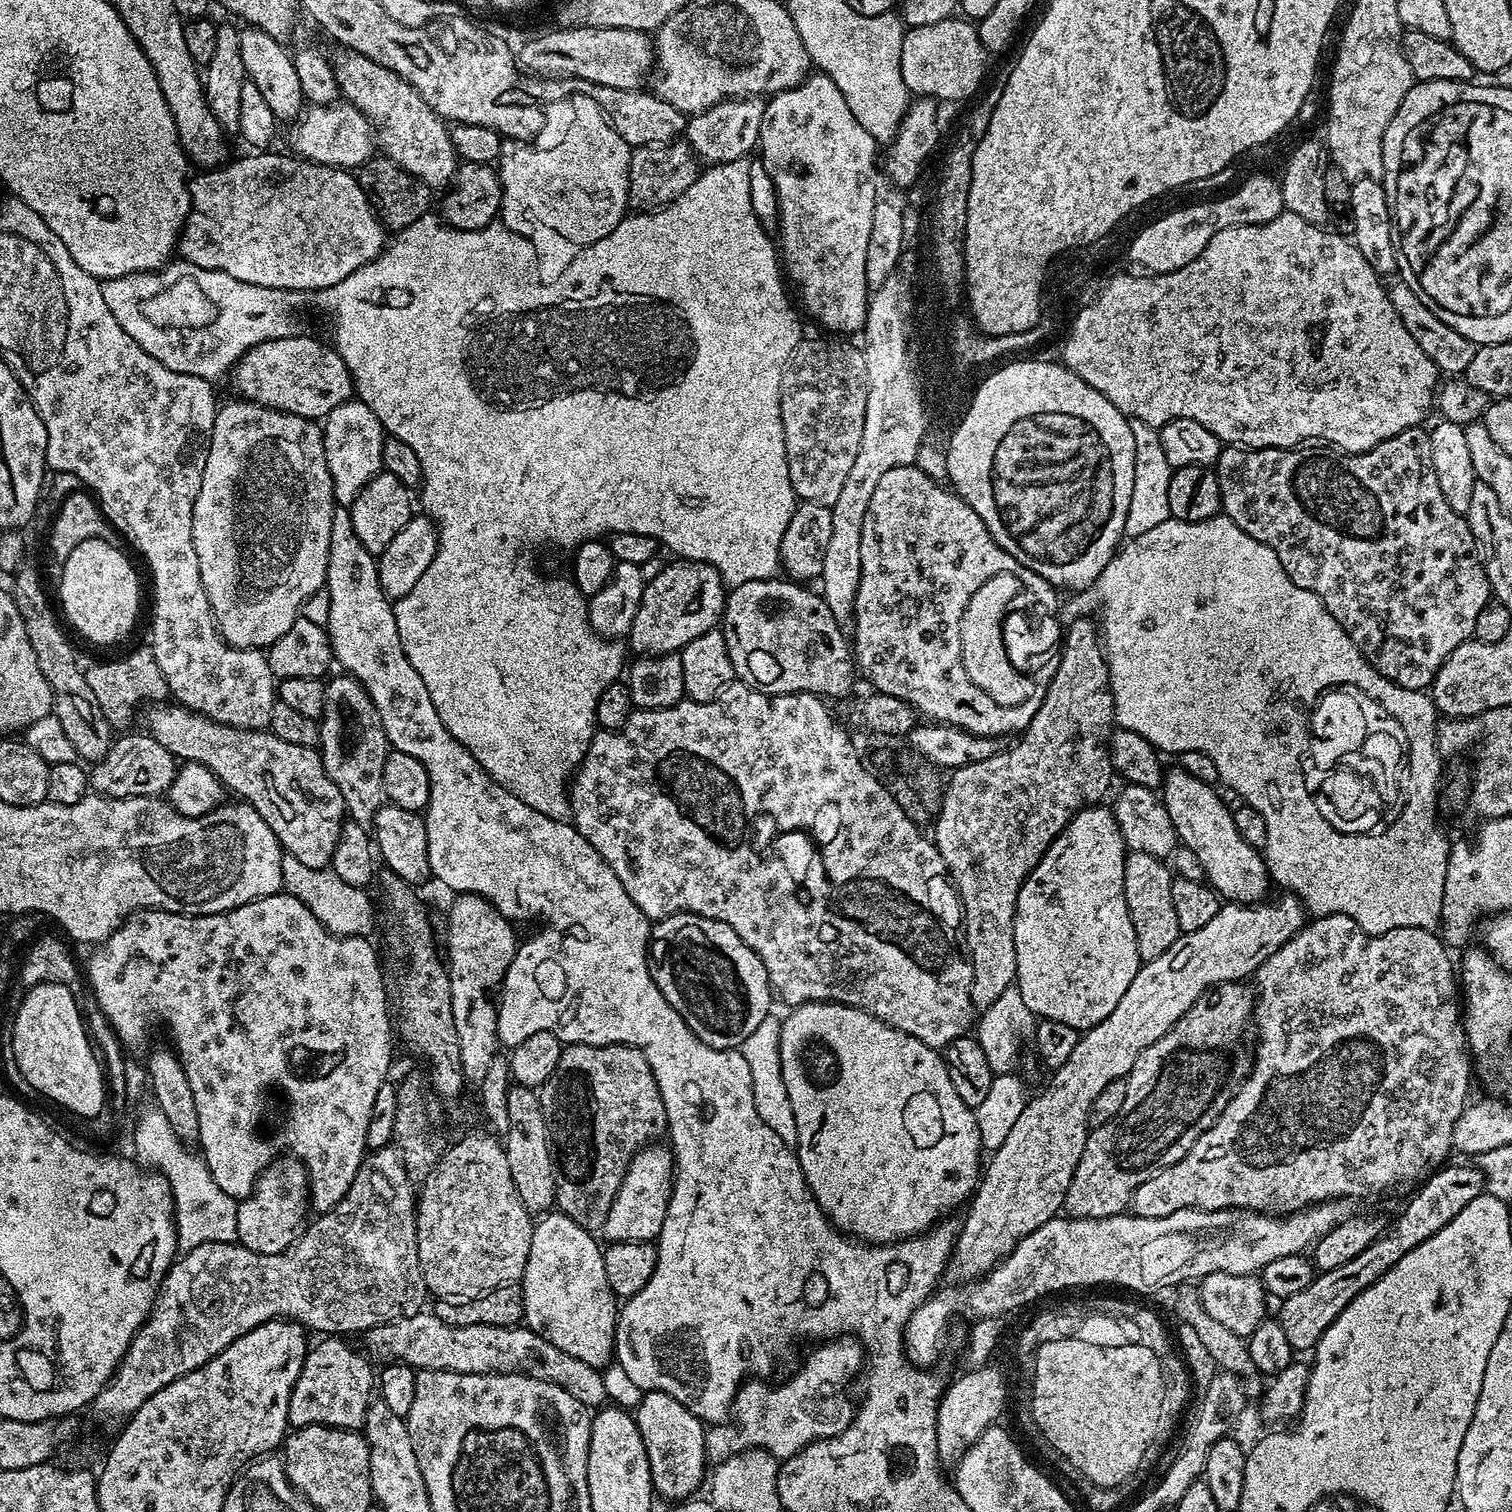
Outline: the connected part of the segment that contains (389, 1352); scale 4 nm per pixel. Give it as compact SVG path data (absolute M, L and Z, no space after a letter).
M416 1310L368 1329L362 1340L363 1347L380 1362L403 1362L417 1370L462 1374L522 1372L539 1380L554 1382L590 1410L599 1410L609 1403L608 1388L604 1385L605 1373L601 1369L586 1366L586 1362L579 1358L570 1358L570 1354L558 1350L558 1346L546 1342L546 1338L534 1334L526 1326L454 1326L442 1322L442 1318L431 1311Z

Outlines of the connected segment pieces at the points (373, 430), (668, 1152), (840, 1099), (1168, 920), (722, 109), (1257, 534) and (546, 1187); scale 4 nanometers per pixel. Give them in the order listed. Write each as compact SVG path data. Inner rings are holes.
M358 398L334 406L322 421L326 466L332 479L332 498L337 505L351 506L354 498L383 469L383 442L386 437L378 414Z
M649 1142L628 1164L626 1174L622 1178L622 1186L618 1186L618 1194L610 1206L610 1214L606 1214L606 1222L602 1229L605 1241L618 1242L652 1242L662 1230L662 1222L666 1222L666 1210L672 1197L672 1177L674 1175L674 1157L671 1147L660 1145L660 1142Z
M809 1002L797 1004L789 1012L792 1013L780 1020L782 1082L786 1082L786 1094L790 1094L790 1106L798 1126L798 1142L794 1145L794 1151L800 1157L808 1189L814 1194L818 1206L837 1230L869 1246L893 1244L896 1240L906 1240L910 1236L925 1235L929 1228L936 1227L949 1214L955 1213L952 1211L971 1197L982 1175L982 1149L976 1113L966 1106L966 1102L962 1102L962 1098L958 1098L958 1090L954 1090L954 1082L950 1082L943 1055L926 1042L891 1028L870 1013L848 1004Z
M1128 852L1125 855L1126 910L1130 914L1130 922L1134 926L1134 938L1141 961L1153 960L1158 958L1158 954L1166 954L1166 950L1170 950L1170 946L1174 946L1174 942L1182 934L1170 891L1173 879L1174 873L1171 867L1161 857L1141 852Z
M754 96L719 100L705 112L693 115L686 124L686 142L705 165L725 164L743 159L760 142L765 101Z
M1423 427L1407 428L1402 430L1402 434L1394 434L1394 438L1386 438L1386 442L1382 442L1378 446L1374 446L1369 452L1353 452L1351 454L1335 454L1336 456L1327 456L1324 452L1300 452L1299 447L1294 448L1257 448L1255 450L1245 451L1240 446L1224 446L1221 447L1220 457L1215 462L1214 471L1218 478L1218 490L1220 491L1220 506L1223 515L1229 516L1238 527L1246 534L1250 534L1250 538L1254 538L1258 542L1262 542L1266 546L1270 546L1270 550L1274 550L1274 554L1278 554L1278 562L1282 562L1282 570L1286 570L1286 574L1290 574L1290 578L1294 582L1294 586L1302 586L1306 590L1314 593L1319 600L1326 606L1328 613L1335 618L1338 626L1342 626L1342 630L1346 630L1346 634L1350 634L1350 642L1354 642L1354 646L1358 646L1358 650L1366 658L1366 662L1370 662L1370 666L1374 666L1374 670L1378 670L1378 674L1382 674L1390 682L1394 682L1403 688L1410 690L1424 690L1431 685L1432 679L1438 674L1438 670L1446 662L1446 658L1450 658L1450 654L1454 654L1454 650L1458 650L1458 646L1462 646L1467 640L1473 639L1472 631L1474 630L1474 621L1478 618L1482 606L1486 606L1490 599L1490 589L1488 587L1488 579L1484 573L1484 565L1480 563L1476 539L1470 530L1467 519L1461 513L1450 510L1450 505L1446 502L1446 498L1442 498L1442 489L1438 486L1438 478L1434 474L1434 462L1430 462L1430 438L1428 432Z
M516 1084L508 1092L506 1110L510 1110L510 1130L503 1141L506 1162L510 1162L510 1178L514 1178L514 1190L518 1190L518 1198L522 1198L522 1206L530 1214L544 1214L556 1203L556 1161L548 1138L546 1118L542 1118L540 1097L535 1091L521 1084Z

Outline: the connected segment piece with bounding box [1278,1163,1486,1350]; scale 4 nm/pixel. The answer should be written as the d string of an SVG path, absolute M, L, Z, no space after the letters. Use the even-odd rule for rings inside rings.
M1451 1164L1435 1169L1419 1185L1421 1188L1409 1198L1408 1205L1400 1212L1400 1217L1393 1224L1391 1221L1386 1234L1382 1234L1373 1244L1366 1246L1362 1254L1350 1258L1350 1262L1342 1262L1342 1266L1337 1266L1334 1270L1319 1273L1310 1282L1310 1286L1306 1286L1306 1290L1298 1290L1298 1294L1290 1294L1290 1298L1283 1300L1279 1305L1278 1319L1282 1330L1286 1330L1286 1338L1290 1338L1293 1346L1300 1347L1301 1344L1308 1350L1315 1349L1322 1334L1326 1334L1326 1330L1335 1322L1338 1314L1342 1314L1342 1310L1346 1310L1346 1306L1350 1306L1350 1302L1354 1302L1354 1298L1358 1298L1362 1290L1378 1282L1382 1274L1386 1274L1395 1264L1402 1262L1402 1258L1406 1258L1410 1250L1426 1242L1426 1238L1438 1234L1438 1230L1442 1230L1446 1222L1454 1222L1458 1213L1466 1210L1466 1206L1470 1206L1474 1198L1485 1195L1484 1176L1478 1167L1472 1164Z

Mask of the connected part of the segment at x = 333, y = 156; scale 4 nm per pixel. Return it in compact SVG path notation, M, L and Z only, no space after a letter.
M337 102L332 105L309 107L295 121L294 127L296 129L292 132L291 151L301 160L308 160L311 164L325 164L331 168L356 170L367 160L373 159L372 125L353 104Z

